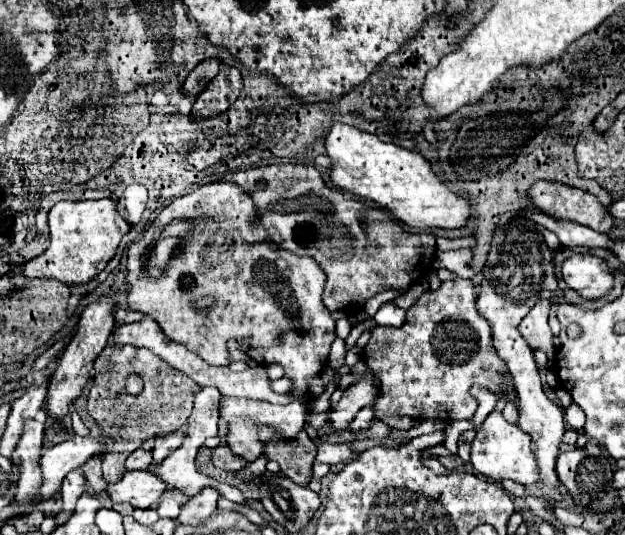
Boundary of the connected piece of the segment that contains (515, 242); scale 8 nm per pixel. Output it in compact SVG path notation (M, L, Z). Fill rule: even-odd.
M514 215L494 229L490 253L480 273L482 273L482 281L480 281L480 293L476 297L476 309L490 323L492 345L498 357L502 357L502 361L506 363L514 379L516 393L518 393L518 407L520 407L518 425L522 431L526 431L532 437L532 451L536 455L540 477L544 483L542 495L550 501L550 505L554 505L556 501L562 499L558 491L560 481L556 477L554 463L558 457L558 445L566 431L564 417L562 417L562 409L558 409L542 391L542 381L540 381L540 373L538 373L532 349L526 345L526 341L518 331L518 323L522 321L522 317L532 309L532 305L540 301L542 289L558 287L556 275L554 275L554 255L546 247L540 227L526 217Z

